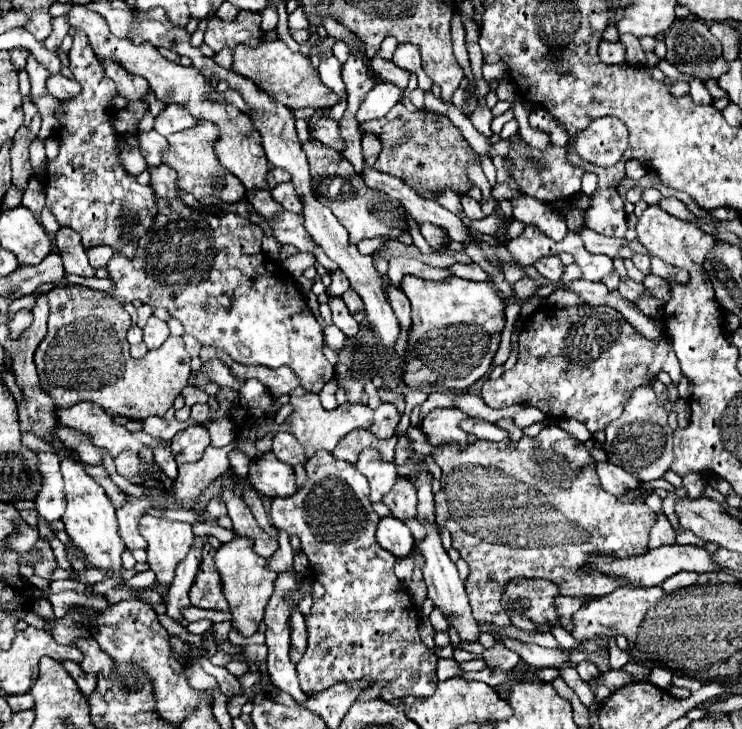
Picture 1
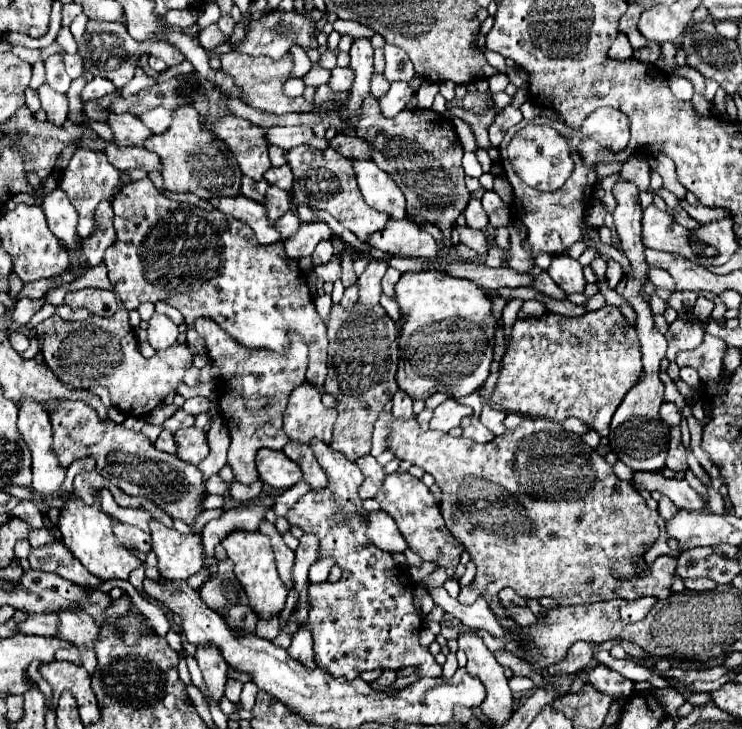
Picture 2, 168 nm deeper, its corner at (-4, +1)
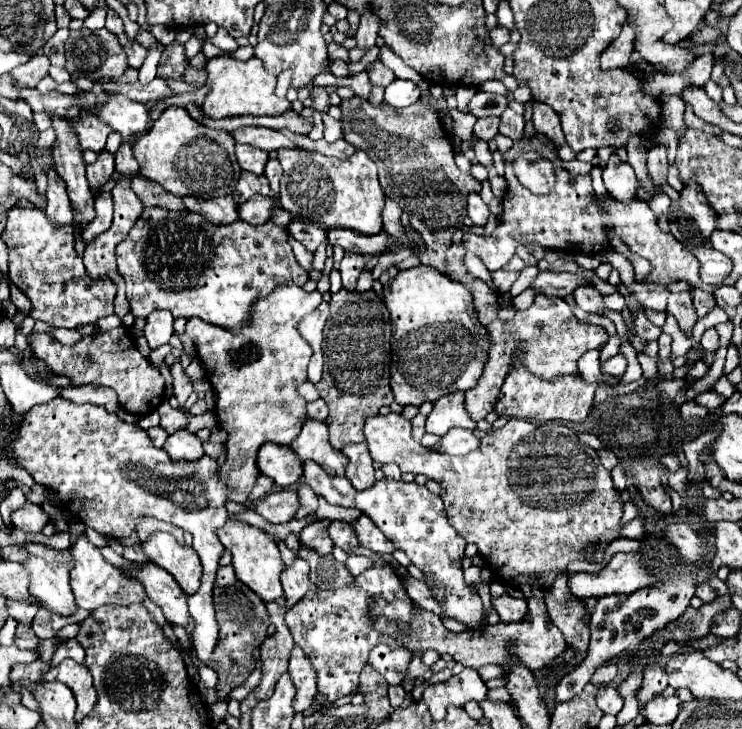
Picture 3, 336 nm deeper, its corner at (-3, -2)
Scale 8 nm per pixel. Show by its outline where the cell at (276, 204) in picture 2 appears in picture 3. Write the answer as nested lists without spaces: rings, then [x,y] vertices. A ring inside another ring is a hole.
[[[254,196],[248,202],[238,206],[238,216],[240,216],[240,220],[256,226],[256,224],[264,224],[264,222],[270,220],[272,208],[274,208],[274,200],[272,198]]]

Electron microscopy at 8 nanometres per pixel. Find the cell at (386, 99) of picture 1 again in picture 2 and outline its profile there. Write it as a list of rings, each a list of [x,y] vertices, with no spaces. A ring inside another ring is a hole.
[[[403,81],[391,83],[391,89],[383,97],[379,97],[381,115],[385,115],[387,119],[395,117],[399,111],[403,111],[407,107],[411,97],[413,97],[413,91],[407,83],[403,83]]]

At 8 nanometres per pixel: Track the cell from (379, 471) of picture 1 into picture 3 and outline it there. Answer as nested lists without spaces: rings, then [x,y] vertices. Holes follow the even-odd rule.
[[[350,444],[342,448],[342,454],[348,458],[346,476],[352,482],[352,486],[356,490],[370,488],[376,482],[376,478],[374,478],[374,466],[368,448],[364,444]]]

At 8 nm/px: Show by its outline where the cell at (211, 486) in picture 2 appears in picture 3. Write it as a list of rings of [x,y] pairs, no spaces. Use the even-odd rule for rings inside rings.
[[[278,286],[272,290],[272,294],[258,298],[252,308],[250,308],[250,320],[240,328],[240,330],[228,330],[222,326],[212,326],[200,318],[188,318],[186,322],[186,334],[192,338],[196,344],[196,352],[200,362],[204,364],[206,378],[218,392],[218,402],[216,402],[216,418],[218,424],[228,432],[228,460],[222,468],[222,474],[228,478],[228,500],[244,504],[256,484],[256,478],[260,476],[258,464],[256,464],[256,454],[258,448],[264,442],[274,442],[274,444],[286,444],[290,446],[296,434],[300,434],[300,426],[304,424],[306,418],[306,400],[298,396],[296,388],[298,384],[306,382],[306,368],[308,360],[312,356],[312,348],[304,338],[298,334],[298,324],[300,320],[310,314],[312,310],[318,308],[322,302],[320,292],[304,292],[300,286]]]

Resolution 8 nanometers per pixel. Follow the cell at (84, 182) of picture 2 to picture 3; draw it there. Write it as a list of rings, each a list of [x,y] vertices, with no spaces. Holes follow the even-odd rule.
[[[108,150],[98,152],[98,160],[86,166],[86,176],[94,194],[98,194],[100,186],[104,186],[110,180],[112,172],[114,172],[114,154],[110,154]]]

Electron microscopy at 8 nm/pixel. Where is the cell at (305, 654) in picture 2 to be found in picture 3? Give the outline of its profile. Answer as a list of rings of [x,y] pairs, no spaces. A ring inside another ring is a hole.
[[[294,646],[294,650],[292,650],[288,672],[296,686],[294,710],[304,712],[306,708],[310,708],[314,704],[318,688],[316,688],[316,672],[312,670],[312,664],[308,662],[308,656],[304,654],[304,650],[300,650],[300,646]]]

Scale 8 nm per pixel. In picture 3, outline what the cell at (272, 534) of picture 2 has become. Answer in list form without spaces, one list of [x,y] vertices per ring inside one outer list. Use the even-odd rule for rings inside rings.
[[[296,558],[294,564],[286,566],[286,570],[282,572],[282,586],[284,586],[288,610],[292,610],[306,596],[306,592],[310,592],[310,590],[318,592],[318,588],[312,584],[308,572],[310,572],[310,566],[302,558]]]

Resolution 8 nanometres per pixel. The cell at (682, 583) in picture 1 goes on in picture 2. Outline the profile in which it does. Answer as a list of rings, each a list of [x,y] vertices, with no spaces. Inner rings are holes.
[[[685,579],[683,583],[691,591],[707,591],[707,589],[713,589],[715,587],[715,583],[709,581],[709,579]]]

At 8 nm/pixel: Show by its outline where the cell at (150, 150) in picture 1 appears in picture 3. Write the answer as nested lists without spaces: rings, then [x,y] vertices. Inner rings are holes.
[[[80,112],[76,122],[70,122],[72,132],[78,136],[82,150],[94,150],[100,152],[106,146],[106,136],[112,132],[110,126],[104,126],[96,116]]]

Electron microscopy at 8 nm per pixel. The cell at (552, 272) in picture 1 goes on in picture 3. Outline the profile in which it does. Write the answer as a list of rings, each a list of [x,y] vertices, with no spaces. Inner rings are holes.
[[[584,286],[584,288],[576,288],[574,292],[576,304],[588,312],[588,314],[602,314],[604,312],[604,302],[602,302],[602,294],[594,288],[594,286]]]

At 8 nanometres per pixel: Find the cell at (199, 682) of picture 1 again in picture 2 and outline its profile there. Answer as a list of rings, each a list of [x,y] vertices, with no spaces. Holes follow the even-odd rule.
[[[228,679],[225,684],[225,697],[231,702],[237,703],[240,700],[242,686],[242,682],[235,679]]]

